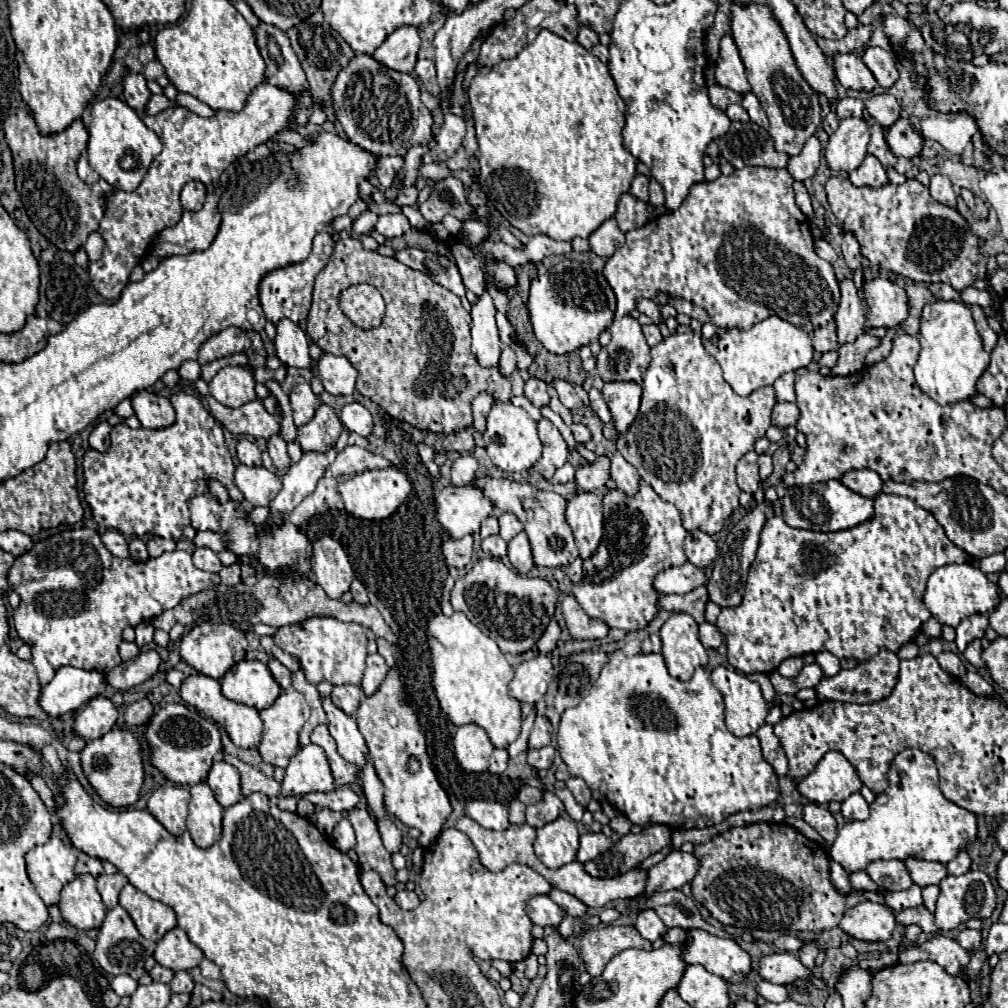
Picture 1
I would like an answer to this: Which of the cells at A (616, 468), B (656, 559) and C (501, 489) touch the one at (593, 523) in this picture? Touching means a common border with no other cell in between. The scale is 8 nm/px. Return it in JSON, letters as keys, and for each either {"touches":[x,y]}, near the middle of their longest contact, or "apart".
{"A":"apart","B":{"touches":[602,530]},"C":{"touches":[570,528]}}

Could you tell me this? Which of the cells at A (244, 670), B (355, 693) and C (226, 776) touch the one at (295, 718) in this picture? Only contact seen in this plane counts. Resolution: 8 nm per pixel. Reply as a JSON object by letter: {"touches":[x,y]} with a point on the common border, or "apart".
{"A":{"touches":[273,702]},"B":"apart","C":"apart"}

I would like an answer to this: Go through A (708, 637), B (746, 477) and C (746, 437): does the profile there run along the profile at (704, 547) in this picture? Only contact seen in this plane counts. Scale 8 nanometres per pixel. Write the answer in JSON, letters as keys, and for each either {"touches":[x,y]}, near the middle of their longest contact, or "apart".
{"A":"apart","B":"apart","C":{"touches":[700,530]}}

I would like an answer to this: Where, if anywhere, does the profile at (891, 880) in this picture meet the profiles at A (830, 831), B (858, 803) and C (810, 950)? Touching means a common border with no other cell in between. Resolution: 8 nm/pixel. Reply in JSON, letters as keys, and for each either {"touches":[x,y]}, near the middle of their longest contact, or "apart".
{"A":"apart","B":"apart","C":"apart"}

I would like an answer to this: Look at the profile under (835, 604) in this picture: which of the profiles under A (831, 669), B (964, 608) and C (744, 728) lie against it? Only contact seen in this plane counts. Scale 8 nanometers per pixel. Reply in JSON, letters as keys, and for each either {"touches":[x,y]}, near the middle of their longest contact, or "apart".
{"A":{"touches":[829,652]},"B":{"touches":[929,577]},"C":{"touches":[736,670]}}

